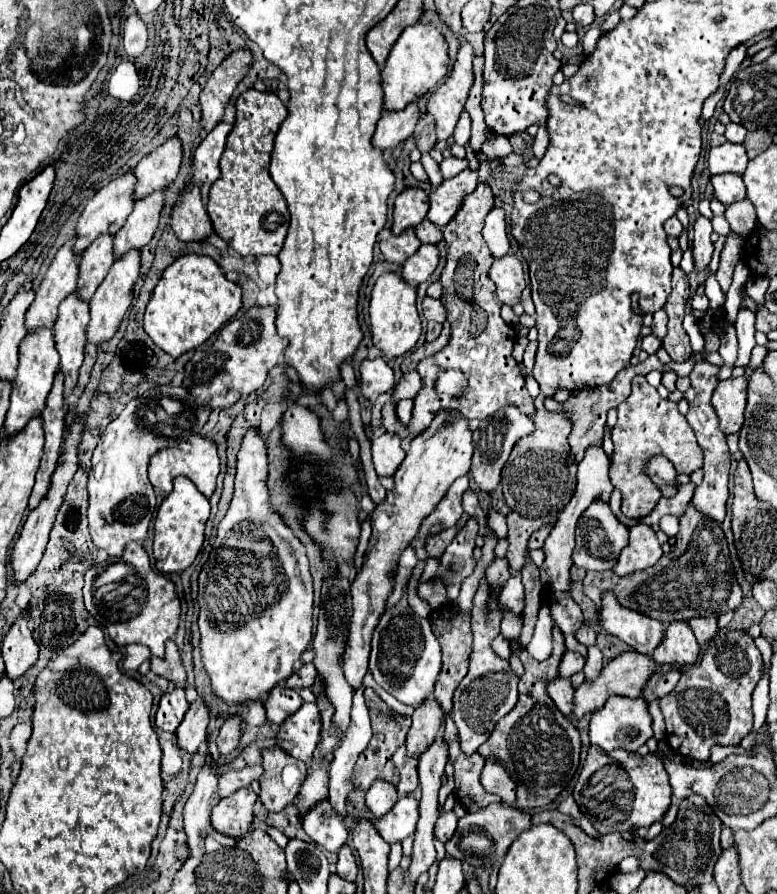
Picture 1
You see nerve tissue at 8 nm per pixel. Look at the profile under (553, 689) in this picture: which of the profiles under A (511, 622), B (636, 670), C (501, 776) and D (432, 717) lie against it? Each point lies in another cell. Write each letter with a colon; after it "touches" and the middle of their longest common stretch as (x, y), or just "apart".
A: apart
B: touches (571, 703)
C: apart
D: apart

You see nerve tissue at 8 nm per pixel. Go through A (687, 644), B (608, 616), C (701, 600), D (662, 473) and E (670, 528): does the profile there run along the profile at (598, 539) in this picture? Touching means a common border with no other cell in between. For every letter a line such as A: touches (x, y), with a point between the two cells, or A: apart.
A: apart
B: apart
C: touches (598, 571)
D: apart
E: apart

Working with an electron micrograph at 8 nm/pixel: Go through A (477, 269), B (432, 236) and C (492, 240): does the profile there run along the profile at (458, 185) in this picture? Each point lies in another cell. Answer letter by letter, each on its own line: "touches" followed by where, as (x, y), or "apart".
A: touches (461, 205)
B: touches (433, 223)
C: apart

